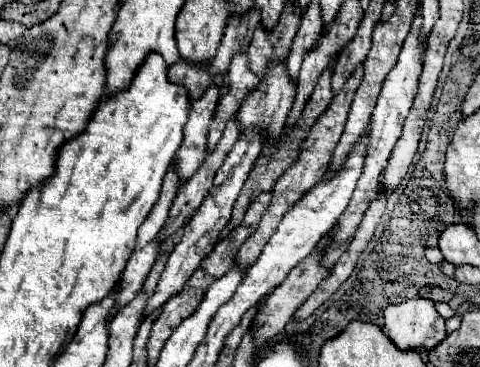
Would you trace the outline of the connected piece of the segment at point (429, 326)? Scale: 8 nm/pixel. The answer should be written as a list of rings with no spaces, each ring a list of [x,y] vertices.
[[[408,299],[384,311],[384,333],[402,351],[434,349],[446,339],[444,319],[436,313],[430,299]]]

